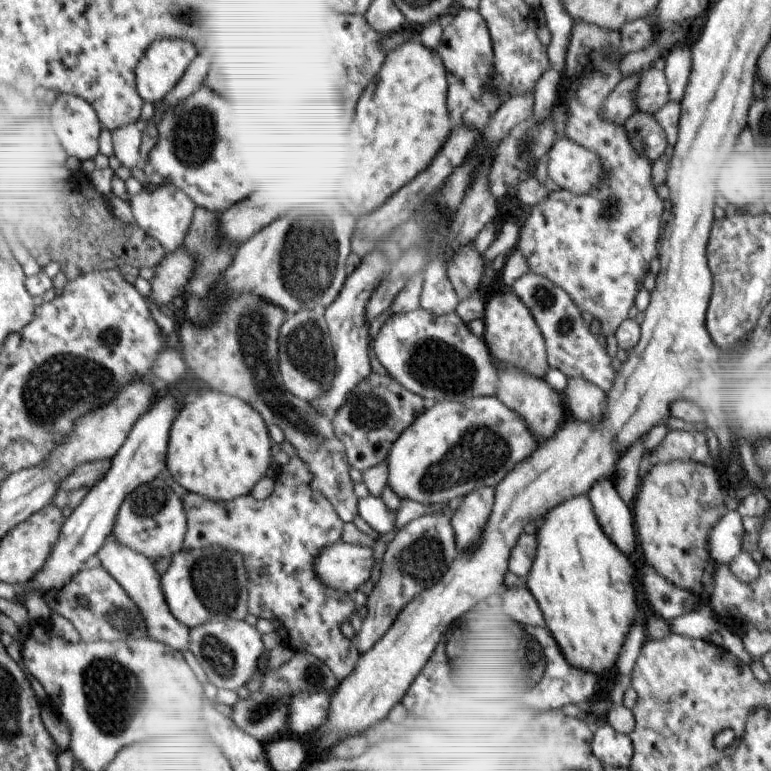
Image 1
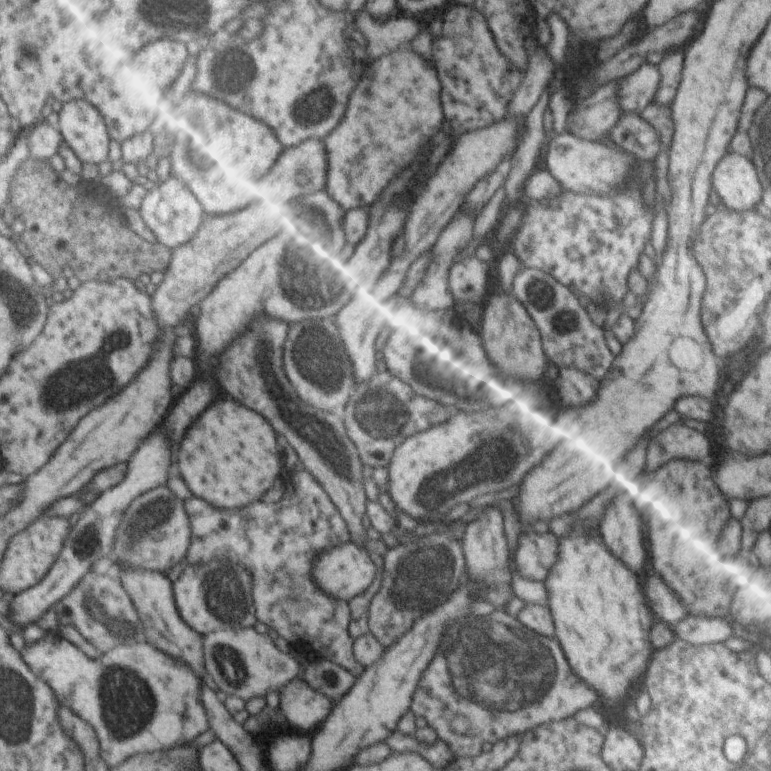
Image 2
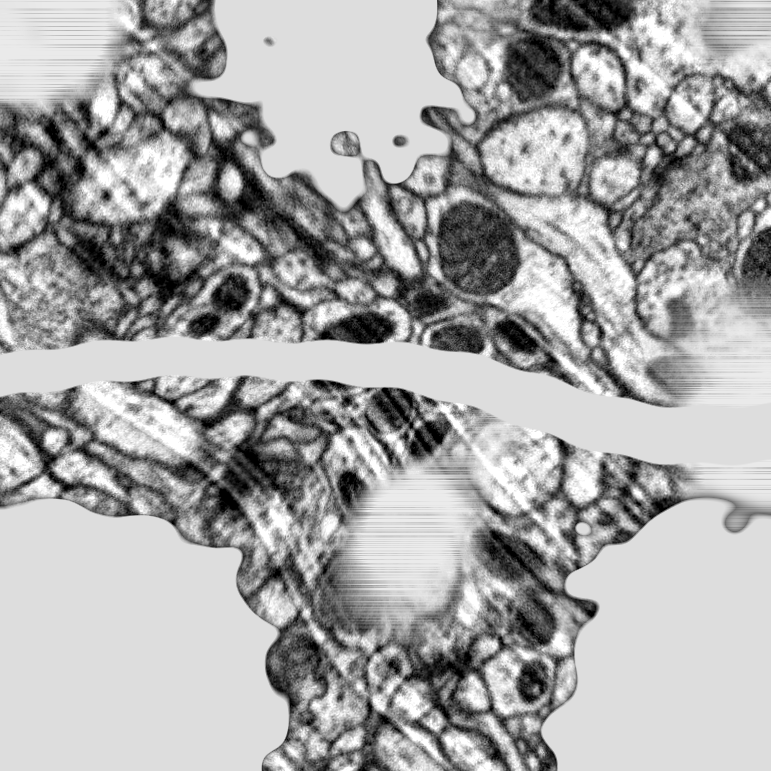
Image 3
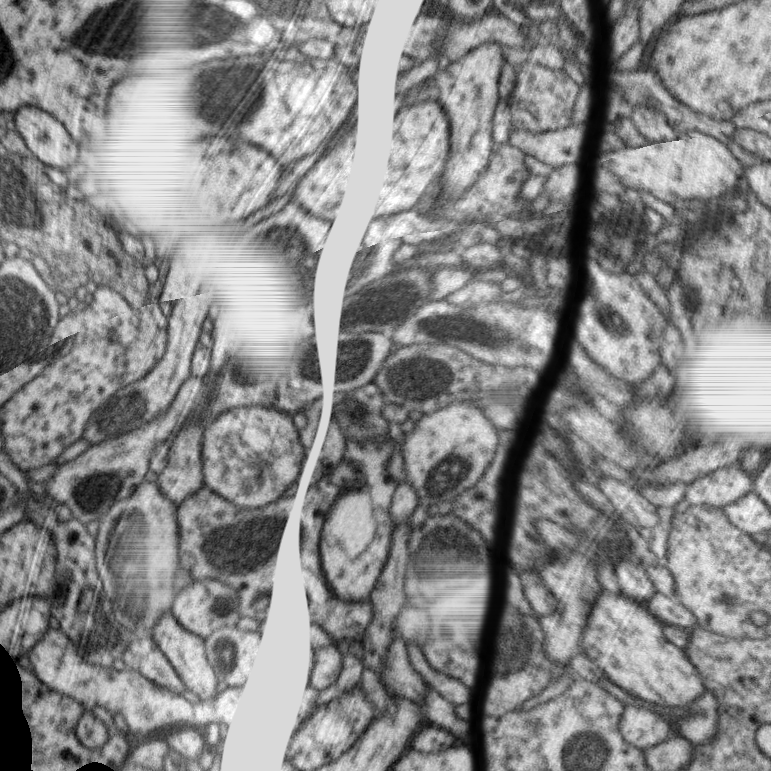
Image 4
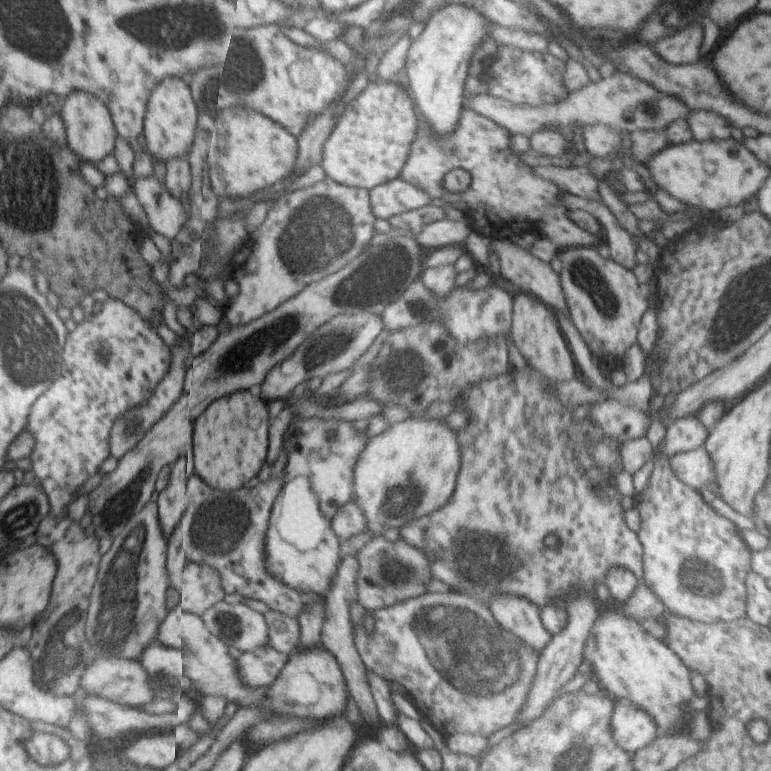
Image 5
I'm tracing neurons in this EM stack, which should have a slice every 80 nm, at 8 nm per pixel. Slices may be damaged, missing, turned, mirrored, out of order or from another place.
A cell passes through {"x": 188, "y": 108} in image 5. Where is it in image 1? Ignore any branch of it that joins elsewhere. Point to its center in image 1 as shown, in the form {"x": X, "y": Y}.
{"x": 165, "y": 63}

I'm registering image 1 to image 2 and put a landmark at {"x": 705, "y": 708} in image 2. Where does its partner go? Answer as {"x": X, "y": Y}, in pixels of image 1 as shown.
{"x": 698, "y": 702}

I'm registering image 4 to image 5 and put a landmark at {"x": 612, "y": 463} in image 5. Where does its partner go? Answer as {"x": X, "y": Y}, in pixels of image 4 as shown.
{"x": 633, "y": 491}

